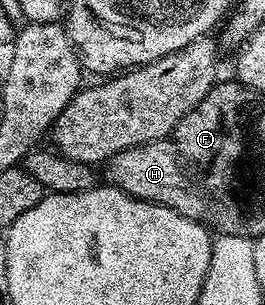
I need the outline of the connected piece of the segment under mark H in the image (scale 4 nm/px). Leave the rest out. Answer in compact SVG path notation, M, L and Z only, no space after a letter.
M171 138L159 139L153 143L143 143L126 149L107 160L107 167L107 182L125 191L126 194L134 196L135 199L144 199L148 203L169 207L188 219L199 220L204 207L206 211L205 192L197 186L192 175L178 163L176 145Z

